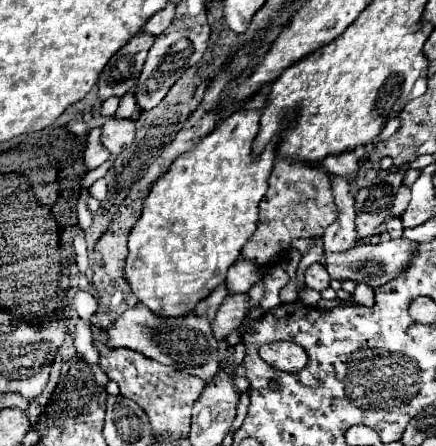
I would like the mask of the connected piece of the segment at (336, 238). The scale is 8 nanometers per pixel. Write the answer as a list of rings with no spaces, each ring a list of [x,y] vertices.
[[[330,173],[330,181],[332,181],[332,193],[334,193],[334,201],[338,207],[338,219],[324,231],[324,255],[328,251],[338,251],[338,249],[348,249],[354,243],[358,243],[356,239],[356,229],[354,229],[354,197],[350,195],[348,189],[348,181],[340,175],[332,175]]]

